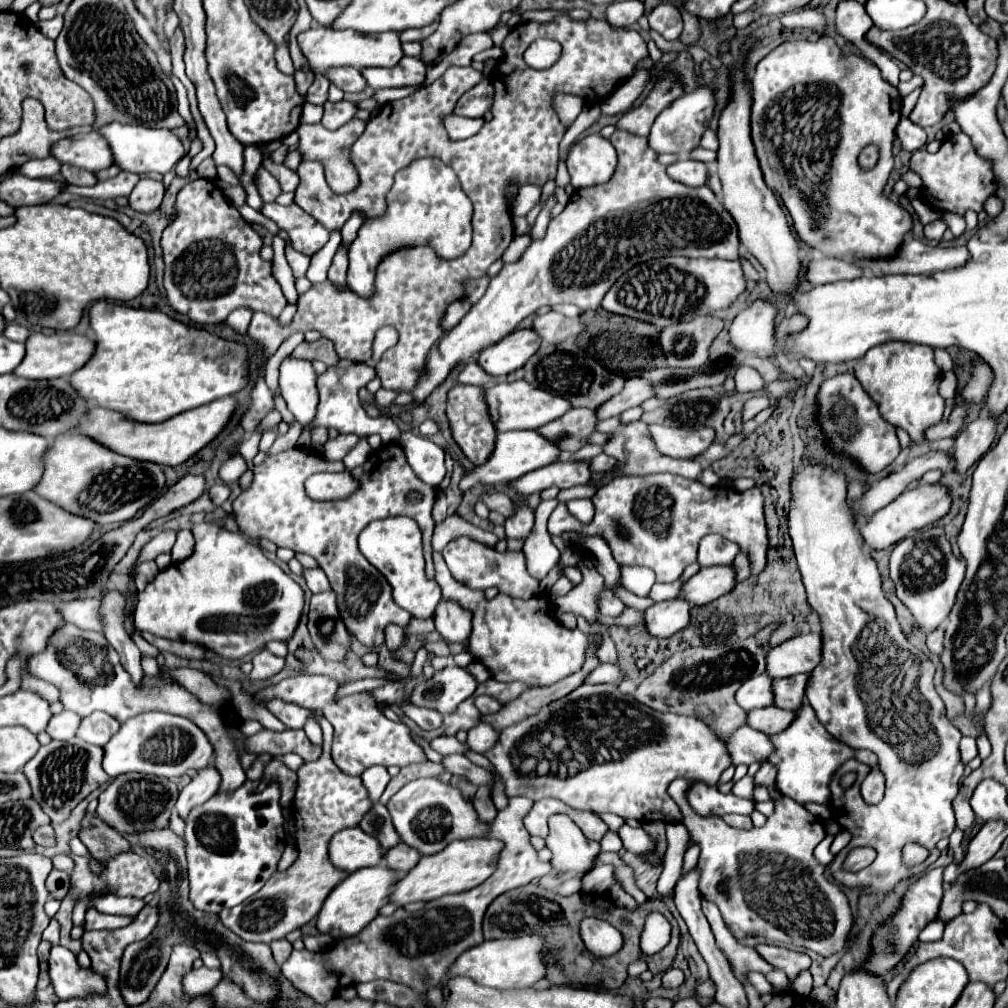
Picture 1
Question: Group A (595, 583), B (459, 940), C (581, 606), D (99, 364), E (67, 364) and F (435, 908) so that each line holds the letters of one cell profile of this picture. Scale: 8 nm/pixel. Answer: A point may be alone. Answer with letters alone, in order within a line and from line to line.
A C
B F
D
E

